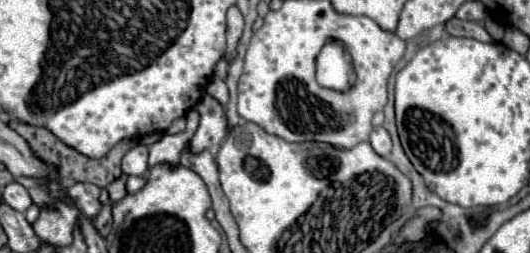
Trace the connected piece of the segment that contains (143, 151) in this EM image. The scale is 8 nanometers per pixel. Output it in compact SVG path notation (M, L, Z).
M137 144L135 148L131 148L125 154L121 168L123 168L125 176L143 176L149 170L149 164L147 164L147 146L145 144Z

